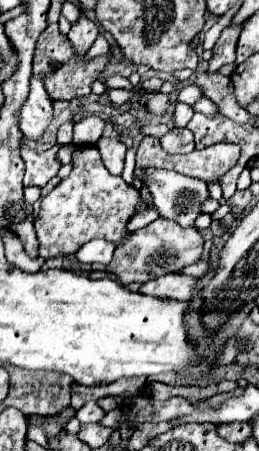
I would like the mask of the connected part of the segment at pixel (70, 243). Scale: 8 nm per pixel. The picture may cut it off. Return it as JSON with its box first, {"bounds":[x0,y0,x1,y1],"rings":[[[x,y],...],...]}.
{"bounds":[35,146,151,258],"rings":[[[85,146],[81,150],[77,150],[77,154],[73,154],[73,170],[71,174],[61,180],[43,200],[41,200],[41,210],[39,216],[35,220],[35,230],[37,230],[37,238],[39,238],[39,256],[41,258],[51,258],[51,256],[67,256],[67,254],[75,254],[85,242],[95,240],[95,238],[103,238],[107,242],[113,242],[115,246],[123,244],[127,240],[127,236],[131,234],[127,230],[129,220],[137,214],[139,208],[147,208],[151,204],[147,204],[141,196],[141,192],[133,186],[129,186],[121,176],[113,176],[101,160],[99,148],[91,148]]]}

